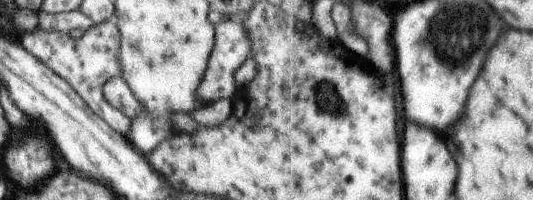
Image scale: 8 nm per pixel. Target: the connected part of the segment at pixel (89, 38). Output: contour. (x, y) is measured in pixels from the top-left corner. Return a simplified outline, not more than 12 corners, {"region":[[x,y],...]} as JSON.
{"region":[[102,22],[72,38],[36,27],[18,44],[116,133],[130,120],[102,97],[120,77],[119,33]]}

